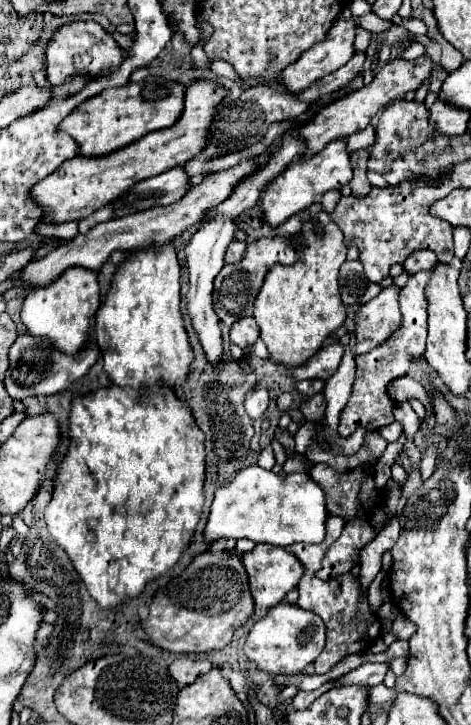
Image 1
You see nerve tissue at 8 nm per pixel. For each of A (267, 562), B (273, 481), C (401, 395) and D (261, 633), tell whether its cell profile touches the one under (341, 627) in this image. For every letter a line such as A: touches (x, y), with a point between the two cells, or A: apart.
A: touches (298, 562)
B: touches (312, 543)
C: apart
D: touches (323, 623)

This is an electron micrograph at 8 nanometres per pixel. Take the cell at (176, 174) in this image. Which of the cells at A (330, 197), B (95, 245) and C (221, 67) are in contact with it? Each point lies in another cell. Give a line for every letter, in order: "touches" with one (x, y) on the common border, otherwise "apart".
A: apart
B: touches (163, 204)
C: apart

